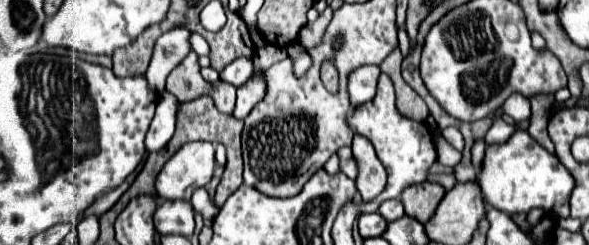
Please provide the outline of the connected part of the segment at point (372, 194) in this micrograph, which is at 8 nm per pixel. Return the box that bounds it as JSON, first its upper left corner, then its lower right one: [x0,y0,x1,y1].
[353,137,387,201]

